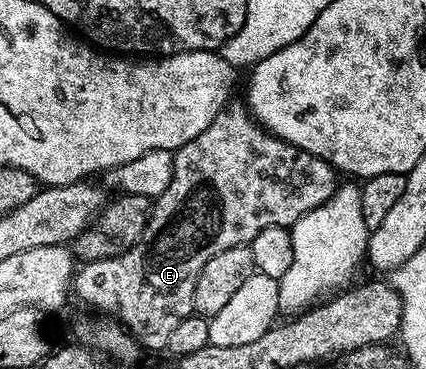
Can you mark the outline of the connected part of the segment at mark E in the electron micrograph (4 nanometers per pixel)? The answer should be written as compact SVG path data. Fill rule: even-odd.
M237 101L231 102L225 111L216 113L216 121L212 121L212 125L208 125L208 129L204 129L204 133L200 133L200 137L192 137L192 141L188 141L188 145L184 145L173 152L172 181L168 181L168 189L164 189L164 193L160 193L153 200L148 225L138 241L132 244L122 255L108 257L104 261L96 261L95 263L81 264L72 280L72 291L75 296L78 294L88 306L103 311L106 314L103 316L114 317L114 314L118 314L116 316L117 322L125 327L134 336L134 342L141 345L145 350L147 347L150 351L159 350L161 352L168 345L168 336L174 331L179 321L184 321L184 317L194 314L194 286L198 280L198 274L202 272L208 261L212 261L212 257L216 257L216 253L224 253L224 249L248 245L254 240L256 233L269 227L285 227L287 229L293 227L297 219L304 217L304 213L324 205L324 201L331 199L340 186L339 176L332 164L304 149L293 147L290 143L277 139L254 120L254 116L241 102L238 103Z

